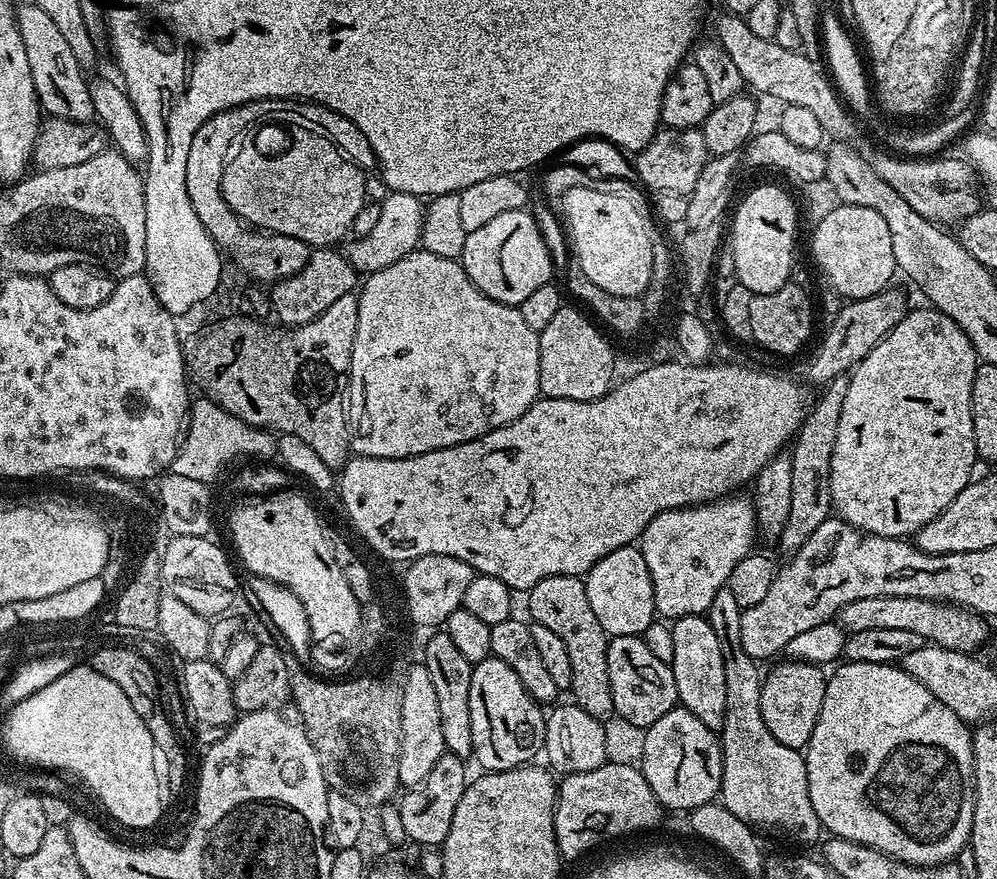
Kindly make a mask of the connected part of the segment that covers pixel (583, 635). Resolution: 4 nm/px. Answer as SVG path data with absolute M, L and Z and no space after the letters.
M551 576L542 578L533 588L527 589L528 612L535 623L554 630L562 642L566 642L566 651L570 654L570 667L574 673L570 689L571 699L586 714L600 721L607 721L613 715L614 694L610 694L610 670L606 670L606 650L609 635L602 630L602 622L590 607L586 598L586 586L579 576Z

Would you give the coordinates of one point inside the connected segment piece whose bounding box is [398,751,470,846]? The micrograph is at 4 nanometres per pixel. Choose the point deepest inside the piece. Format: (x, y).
(426, 811)

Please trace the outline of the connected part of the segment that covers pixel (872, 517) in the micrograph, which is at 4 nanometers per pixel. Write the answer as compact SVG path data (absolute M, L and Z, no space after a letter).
M923 306L913 307L904 313L902 322L878 342L862 358L862 362L852 369L848 376L850 387L846 390L846 399L842 402L842 418L838 418L838 436L834 438L834 454L830 462L830 494L835 515L852 527L869 532L875 536L911 537L919 528L926 526L930 518L942 514L950 502L973 479L972 467L978 464L976 447L974 446L974 422L972 421L972 387L974 374L978 367L978 357L968 335L955 324L949 316L942 314L937 308Z

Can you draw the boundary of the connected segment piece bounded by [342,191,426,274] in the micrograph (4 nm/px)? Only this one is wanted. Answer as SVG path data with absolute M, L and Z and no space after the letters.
M389 191L387 195L385 200L379 201L380 213L374 230L370 230L370 234L349 239L343 245L345 258L350 262L350 266L356 268L357 273L371 274L378 270L386 270L386 266L394 266L394 262L406 258L421 247L420 235L424 225L425 201L405 192Z

